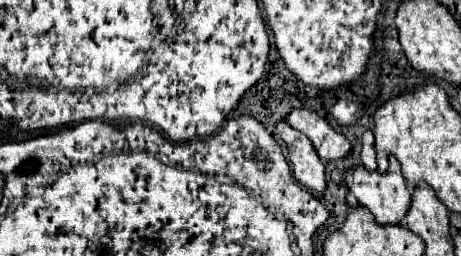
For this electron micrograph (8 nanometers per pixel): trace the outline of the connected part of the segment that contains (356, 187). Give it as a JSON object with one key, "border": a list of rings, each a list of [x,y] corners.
{"border":[[[390,156],[388,160],[390,160],[390,166],[384,174],[378,172],[378,170],[368,172],[364,166],[354,166],[354,168],[344,172],[344,180],[346,180],[348,190],[356,196],[356,200],[362,206],[366,206],[378,218],[380,224],[400,224],[404,220],[406,208],[410,204],[410,190],[406,186],[402,172],[400,172],[398,160],[394,156]]]}

